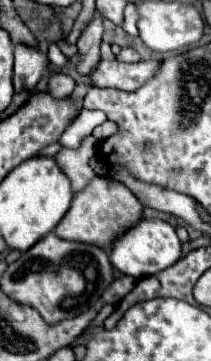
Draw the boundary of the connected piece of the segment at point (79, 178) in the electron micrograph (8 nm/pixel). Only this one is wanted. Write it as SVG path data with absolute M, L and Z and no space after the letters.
M90 134L83 137L83 141L77 149L61 147L61 151L53 157L59 163L61 171L69 177L73 191L81 191L96 175L89 165L89 161L96 156L98 146L97 139Z

